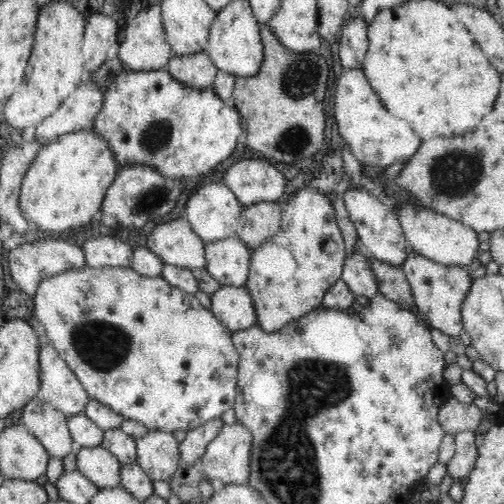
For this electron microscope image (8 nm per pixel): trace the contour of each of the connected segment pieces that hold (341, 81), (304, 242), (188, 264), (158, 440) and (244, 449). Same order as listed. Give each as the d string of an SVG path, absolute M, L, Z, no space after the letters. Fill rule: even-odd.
M358 68L342 69L336 84L333 115L340 136L362 166L386 168L396 162L405 164L416 152L416 146L420 146L420 138L416 138L412 130L408 130L408 124L404 120L392 118L388 110L384 110L376 94L372 94L368 82L364 82L364 74L360 74Z
M304 188L283 201L283 223L269 240L249 256L245 288L256 309L256 326L264 333L276 333L290 322L322 305L328 289L341 278L345 265L344 239L336 223L332 196L321 189Z
M183 216L153 228L147 247L163 264L194 271L205 268L205 243Z
M150 430L137 438L137 465L152 481L166 480L177 472L181 461L179 443L172 433Z
M224 424L205 448L199 468L210 482L246 485L249 482L251 434L244 425Z

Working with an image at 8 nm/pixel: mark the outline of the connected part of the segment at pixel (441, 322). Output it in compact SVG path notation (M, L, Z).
M408 248L408 256L401 269L411 287L411 297L418 308L418 315L424 317L430 328L438 329L451 338L459 338L464 330L461 306L463 298L474 280L468 274L468 266L444 266L414 253Z

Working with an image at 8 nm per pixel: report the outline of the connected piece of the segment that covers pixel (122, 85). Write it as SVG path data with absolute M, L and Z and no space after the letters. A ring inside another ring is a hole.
M166 68L152 71L132 71L120 73L103 92L103 103L92 122L92 133L105 141L111 150L117 166L152 166L166 178L190 182L190 178L216 168L226 160L242 133L242 124L235 107L224 102L212 87L204 90L187 88L177 82Z

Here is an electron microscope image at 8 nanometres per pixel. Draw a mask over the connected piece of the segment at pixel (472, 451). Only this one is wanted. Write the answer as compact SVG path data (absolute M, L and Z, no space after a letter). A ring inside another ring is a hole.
M470 430L458 433L455 440L456 453L446 465L447 473L451 474L454 481L458 478L467 481L478 458L473 432Z

